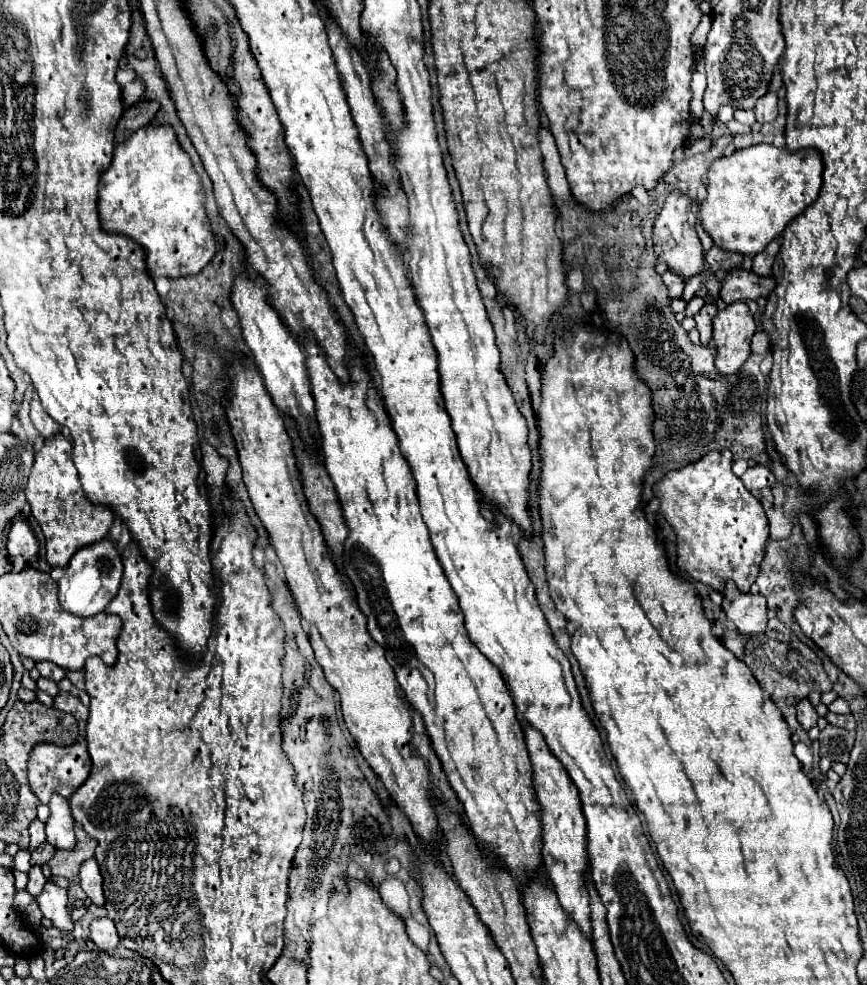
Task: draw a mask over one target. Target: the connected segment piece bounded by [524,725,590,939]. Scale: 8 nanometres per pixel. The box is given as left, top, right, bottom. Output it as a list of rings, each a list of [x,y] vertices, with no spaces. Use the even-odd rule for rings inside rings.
[[[532,725],[524,727],[526,747],[532,763],[532,789],[542,811],[538,813],[542,825],[542,861],[560,905],[574,917],[584,935],[590,939],[590,907],[588,907],[588,891],[584,891],[584,871],[588,867],[586,859],[586,821],[578,799],[578,789],[568,777],[562,763],[550,753],[546,747],[544,735]]]

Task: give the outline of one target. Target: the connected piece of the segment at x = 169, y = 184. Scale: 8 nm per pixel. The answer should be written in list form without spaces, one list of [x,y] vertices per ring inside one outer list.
[[[148,127],[136,131],[114,149],[110,167],[98,183],[98,215],[104,233],[126,235],[146,251],[146,269],[152,279],[184,277],[198,273],[214,255],[214,237],[204,211],[202,183],[192,167],[190,157],[180,149],[172,127]]]

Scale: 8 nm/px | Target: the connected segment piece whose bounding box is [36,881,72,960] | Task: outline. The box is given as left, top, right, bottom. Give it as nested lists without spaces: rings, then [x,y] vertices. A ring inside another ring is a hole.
[[[46,881],[42,893],[36,897],[38,905],[40,905],[40,911],[44,913],[46,919],[50,919],[54,923],[54,927],[66,931],[68,935],[62,939],[64,941],[64,948],[55,951],[55,960],[63,957],[65,947],[72,941],[72,919],[70,919],[70,911],[66,907],[68,903],[68,895],[66,895],[66,889],[58,887],[54,881]]]

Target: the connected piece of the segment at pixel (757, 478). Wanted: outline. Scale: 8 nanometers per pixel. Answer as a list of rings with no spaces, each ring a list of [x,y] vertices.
[[[764,465],[750,467],[740,479],[742,479],[742,483],[744,483],[744,487],[746,487],[748,491],[760,491],[760,489],[764,489],[764,487],[770,487],[770,485],[776,481],[774,475],[770,473],[770,469],[764,467]]]

